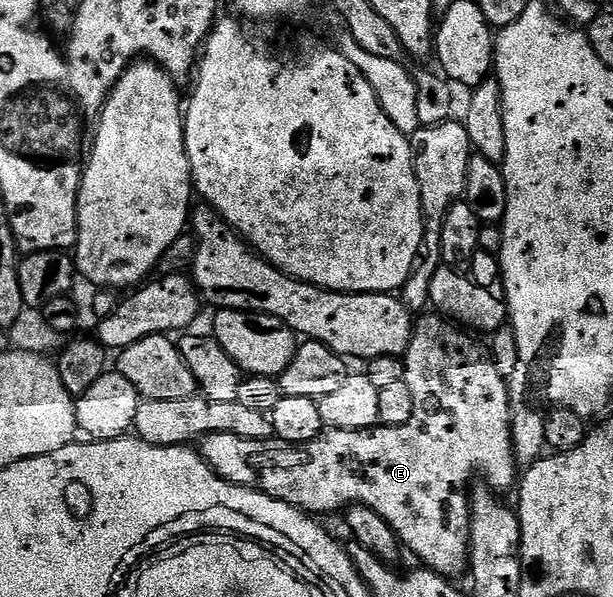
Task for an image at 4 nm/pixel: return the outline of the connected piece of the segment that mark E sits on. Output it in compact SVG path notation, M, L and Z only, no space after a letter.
M441 315L432 316L418 316L416 318L413 327L413 338L409 340L409 345L405 348L403 354L404 381L407 383L407 387L411 387L411 395L415 395L415 411L411 411L411 419L407 419L407 423L403 423L403 427L387 427L386 425L378 424L372 429L326 428L318 437L302 445L292 445L286 441L278 441L276 439L248 441L247 439L239 439L239 435L216 433L215 435L207 435L200 438L199 452L201 456L227 483L242 485L245 489L253 489L257 493L274 497L276 501L293 505L303 513L310 515L333 513L336 509L341 511L351 505L371 507L371 511L375 511L378 515L383 515L383 519L387 519L387 523L395 531L398 541L401 542L408 552L410 549L421 560L418 562L424 568L435 570L441 577L457 579L460 573L464 574L466 572L469 564L469 498L465 494L467 486L474 480L472 477L478 473L481 476L478 478L483 479L484 484L494 491L509 489L512 485L514 488L519 481L519 469L517 473L519 462L513 450L511 415L509 414L509 387L506 378L501 377L499 371L495 371L493 358L489 356L488 348L484 344L480 345L475 338L468 337L468 335L473 335L462 331L456 324L446 320L445 317Z

